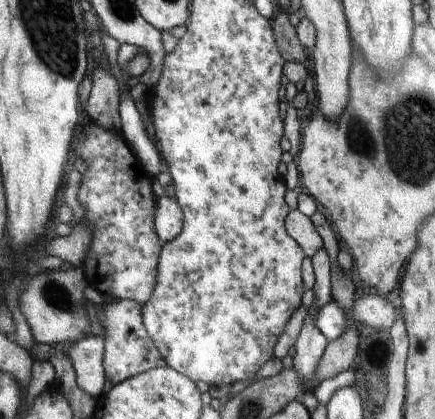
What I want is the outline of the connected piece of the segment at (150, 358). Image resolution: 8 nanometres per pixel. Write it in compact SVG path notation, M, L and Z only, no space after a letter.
M120 299L106 305L104 314L107 318L107 338L103 355L103 370L105 370L105 378L114 385L157 367L161 354L157 350L156 343L153 342L152 335L148 333L147 327L141 320L141 304L131 299Z

